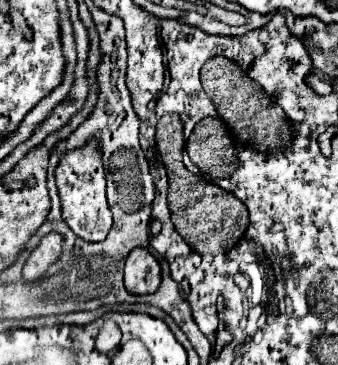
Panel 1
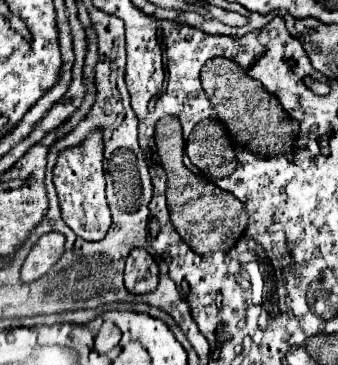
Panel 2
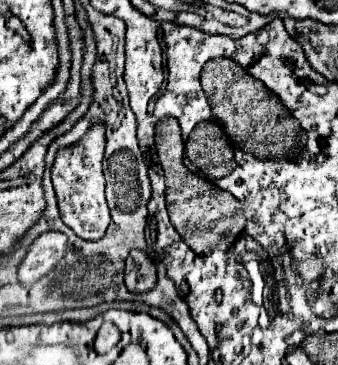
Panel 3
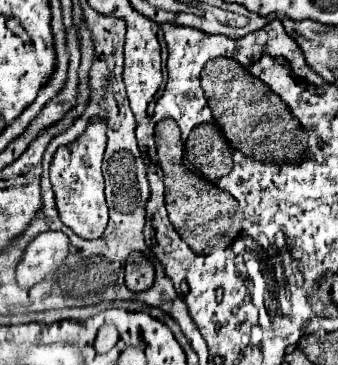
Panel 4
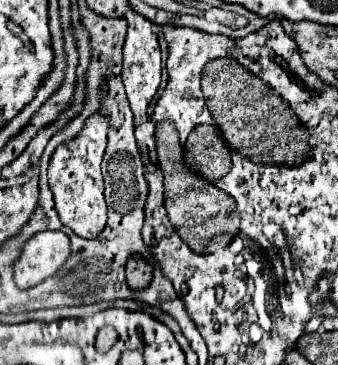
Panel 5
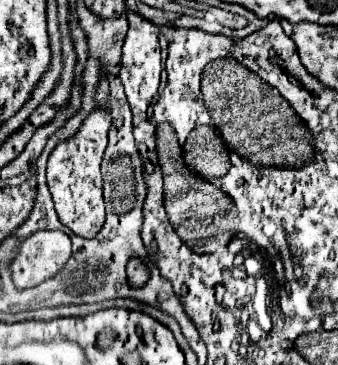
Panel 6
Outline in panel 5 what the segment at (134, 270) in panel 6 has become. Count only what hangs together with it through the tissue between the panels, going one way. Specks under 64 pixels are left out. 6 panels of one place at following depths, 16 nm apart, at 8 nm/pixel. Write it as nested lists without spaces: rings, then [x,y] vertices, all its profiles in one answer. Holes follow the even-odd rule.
[[[132,256],[126,264],[126,278],[130,288],[144,288],[152,278],[152,268],[138,256]]]

